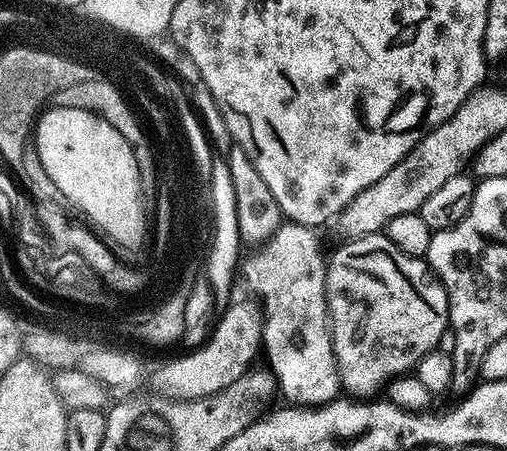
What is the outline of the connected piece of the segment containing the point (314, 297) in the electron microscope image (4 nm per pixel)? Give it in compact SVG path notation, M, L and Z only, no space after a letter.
M283 223L275 234L260 248L259 251L252 255L251 258L244 260L241 265L241 273L247 276L247 281L251 285L259 285L261 292L267 296L267 305L265 304L265 316L263 318L263 344L262 348L267 351L266 364L269 366L272 373L275 374L278 392L283 393L284 402L290 403L295 407L322 407L338 398L341 393L341 386L339 384L339 374L335 367L335 356L331 347L330 330L327 327L327 304L323 295L323 280L327 274L327 261L325 257L319 254L317 241L315 239L316 230L310 225L296 225L294 223Z

